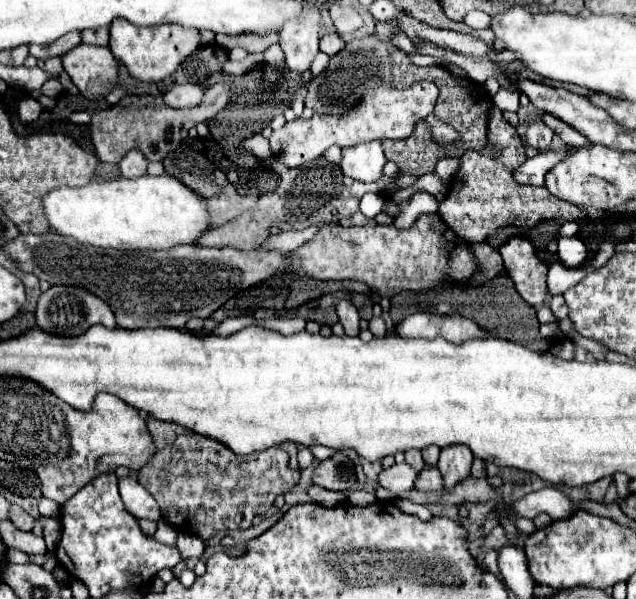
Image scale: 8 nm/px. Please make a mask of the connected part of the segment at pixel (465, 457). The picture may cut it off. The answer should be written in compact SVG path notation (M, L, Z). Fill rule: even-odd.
M449 445L441 449L441 457L437 469L443 475L443 489L453 489L459 481L469 477L473 463L473 453L467 445Z

